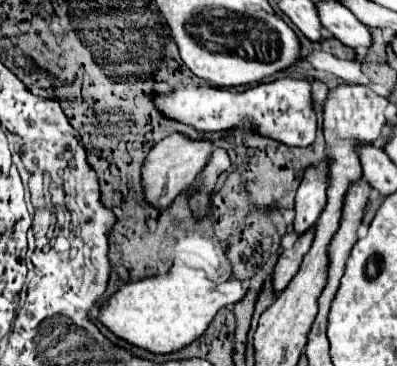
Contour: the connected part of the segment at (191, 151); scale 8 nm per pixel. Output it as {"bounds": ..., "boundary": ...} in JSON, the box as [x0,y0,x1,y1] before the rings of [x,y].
{"bounds":[143,132,215,208],"boundary":[[[177,132],[155,144],[145,160],[145,170],[143,170],[143,186],[147,188],[147,202],[159,208],[169,206],[171,198],[175,198],[179,190],[187,188],[201,174],[201,170],[205,168],[207,160],[213,154],[213,148],[215,144],[211,140],[193,140]]]}

